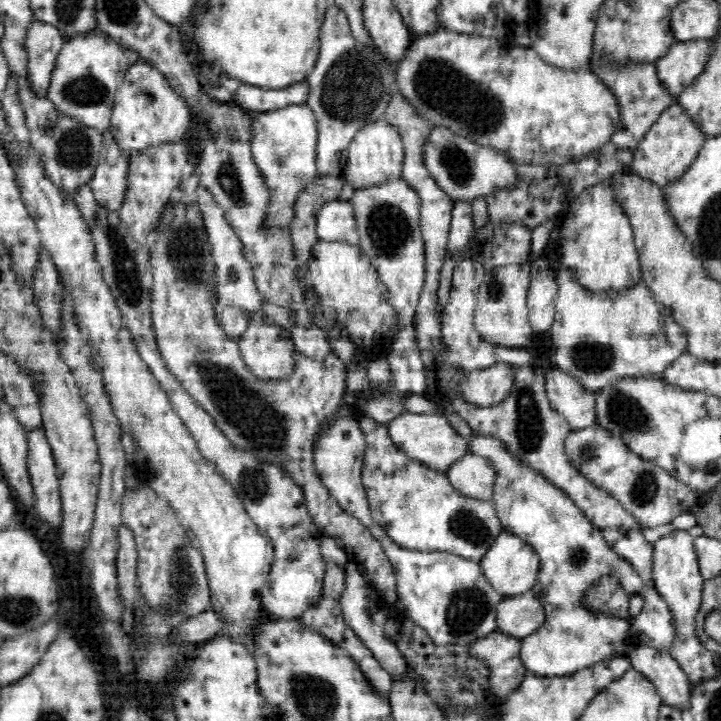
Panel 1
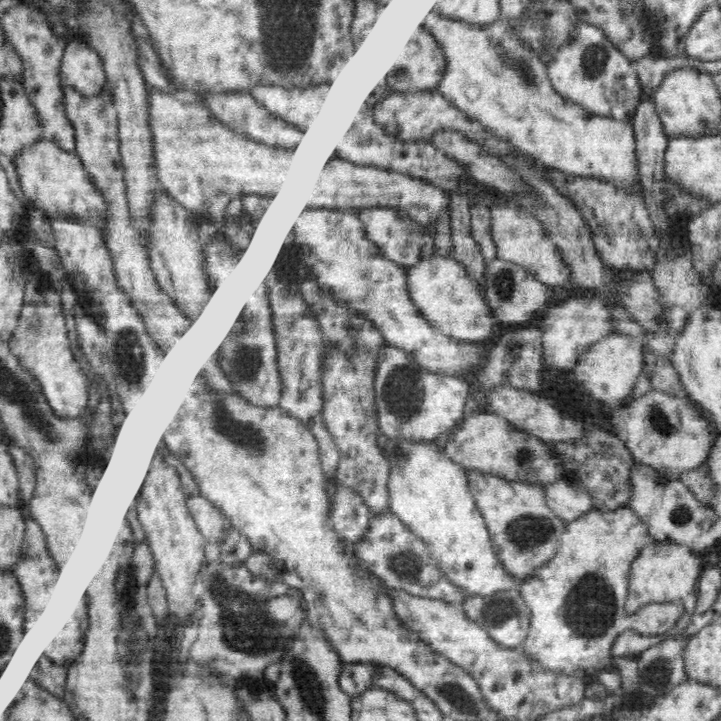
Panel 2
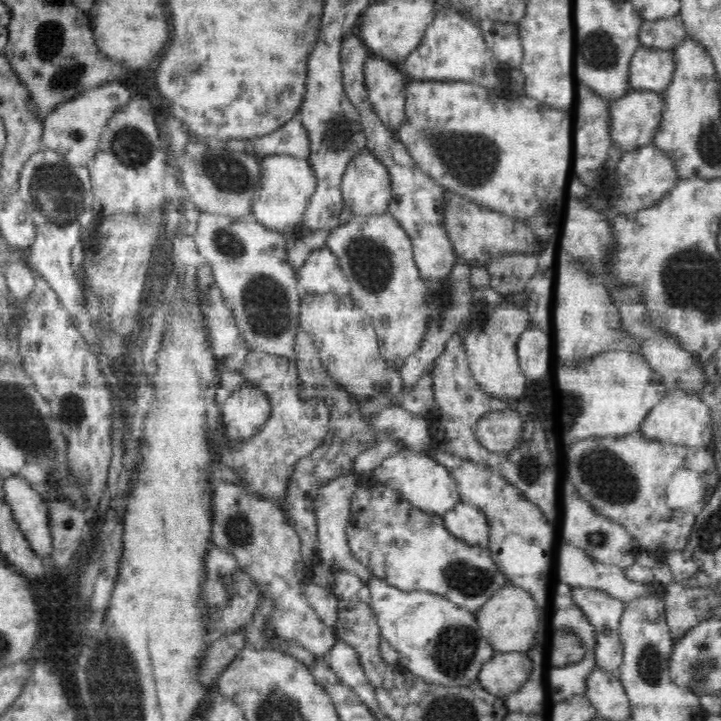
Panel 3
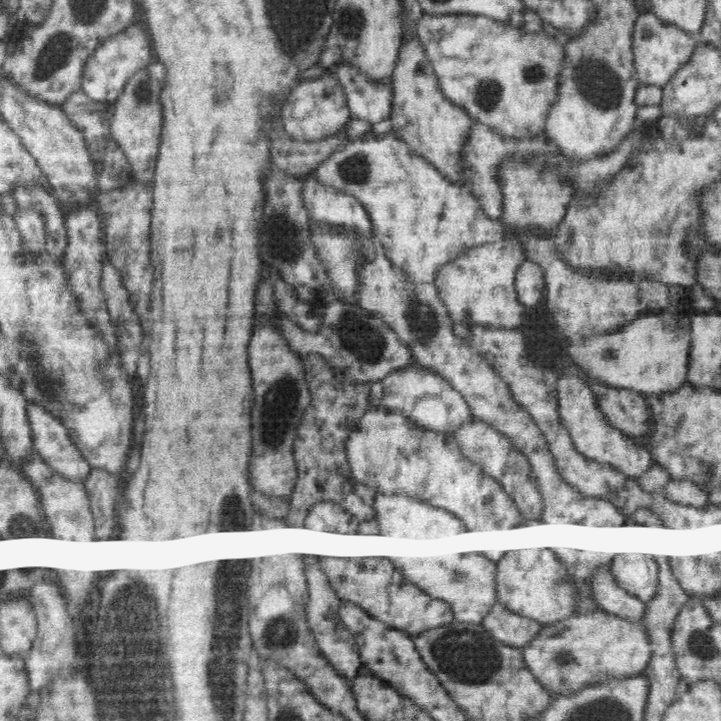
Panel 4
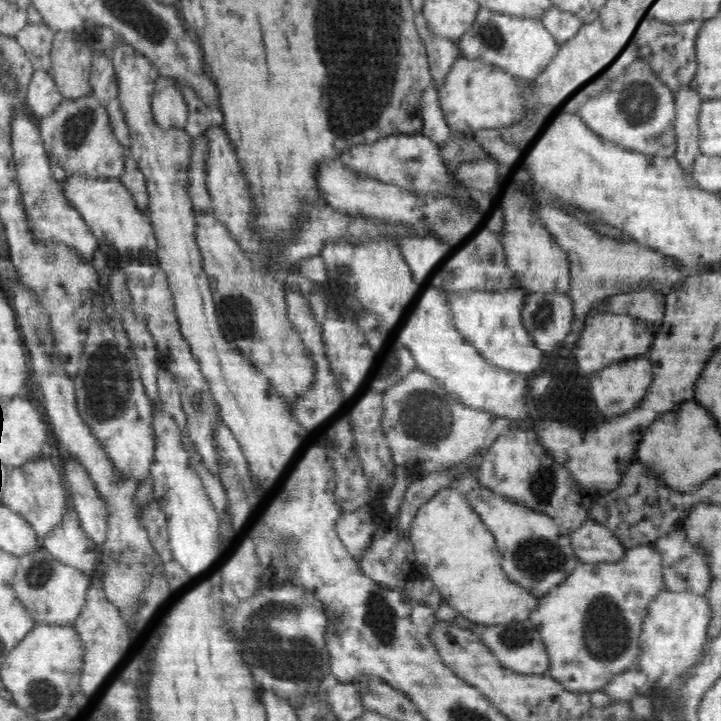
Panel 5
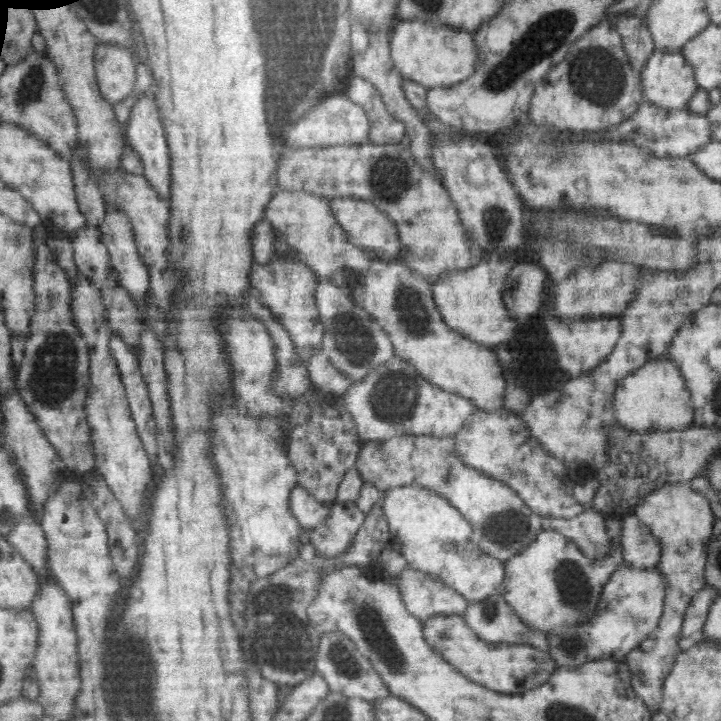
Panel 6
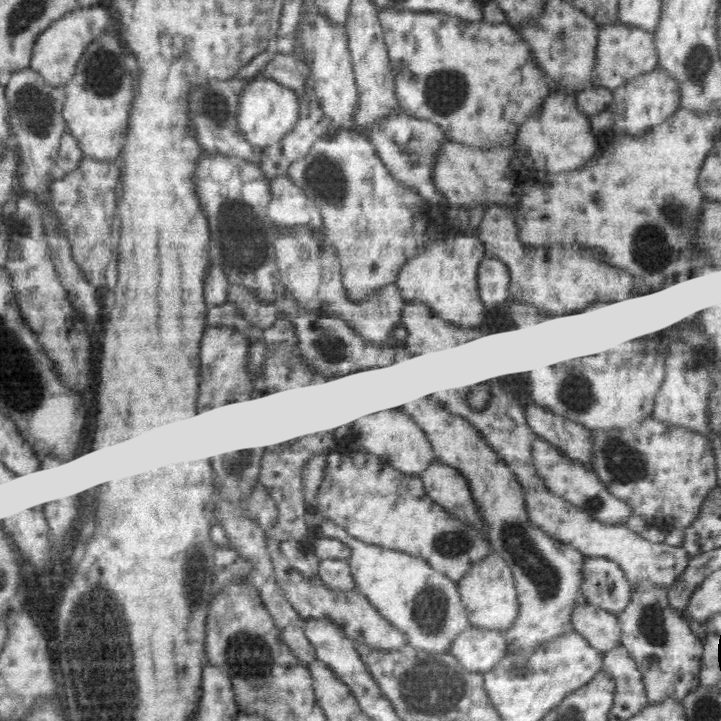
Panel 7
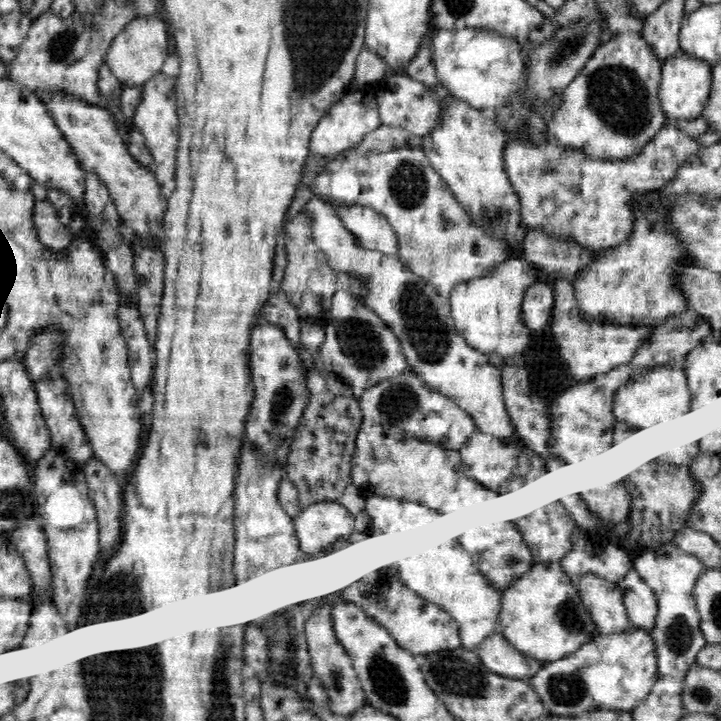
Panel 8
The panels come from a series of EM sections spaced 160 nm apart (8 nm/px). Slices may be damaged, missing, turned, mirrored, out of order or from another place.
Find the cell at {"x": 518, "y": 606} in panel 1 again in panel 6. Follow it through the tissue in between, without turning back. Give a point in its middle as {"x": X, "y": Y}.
{"x": 492, "y": 620}

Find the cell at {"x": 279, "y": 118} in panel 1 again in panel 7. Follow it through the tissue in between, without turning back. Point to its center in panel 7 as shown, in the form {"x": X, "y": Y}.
{"x": 268, "y": 111}

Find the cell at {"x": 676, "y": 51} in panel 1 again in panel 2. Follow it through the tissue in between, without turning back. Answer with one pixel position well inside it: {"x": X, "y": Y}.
{"x": 689, "y": 103}

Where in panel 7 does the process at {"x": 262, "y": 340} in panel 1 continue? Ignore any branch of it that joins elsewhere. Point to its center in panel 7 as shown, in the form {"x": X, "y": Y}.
{"x": 226, "y": 397}

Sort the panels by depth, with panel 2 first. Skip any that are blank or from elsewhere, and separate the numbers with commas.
2, 5, 6, 8, 4, 7, 3, 1

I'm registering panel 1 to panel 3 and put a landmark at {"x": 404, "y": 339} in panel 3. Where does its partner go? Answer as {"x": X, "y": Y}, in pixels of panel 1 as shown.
{"x": 412, "y": 287}

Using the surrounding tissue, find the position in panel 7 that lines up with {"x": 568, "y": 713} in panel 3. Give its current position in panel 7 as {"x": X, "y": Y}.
{"x": 572, "y": 673}

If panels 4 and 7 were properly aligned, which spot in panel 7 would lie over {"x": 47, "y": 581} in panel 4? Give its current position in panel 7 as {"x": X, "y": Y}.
{"x": 12, "y": 584}

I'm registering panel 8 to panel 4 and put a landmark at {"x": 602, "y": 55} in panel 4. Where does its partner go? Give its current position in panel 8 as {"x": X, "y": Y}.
{"x": 625, "y": 81}

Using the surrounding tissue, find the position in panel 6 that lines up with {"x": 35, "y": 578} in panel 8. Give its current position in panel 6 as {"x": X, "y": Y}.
{"x": 44, "y": 600}

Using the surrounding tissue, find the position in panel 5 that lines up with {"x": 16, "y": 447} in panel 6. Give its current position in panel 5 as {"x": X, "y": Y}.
{"x": 67, "y": 476}

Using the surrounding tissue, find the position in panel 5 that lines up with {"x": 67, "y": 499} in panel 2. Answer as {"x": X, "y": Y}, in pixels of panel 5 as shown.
{"x": 134, "y": 542}

